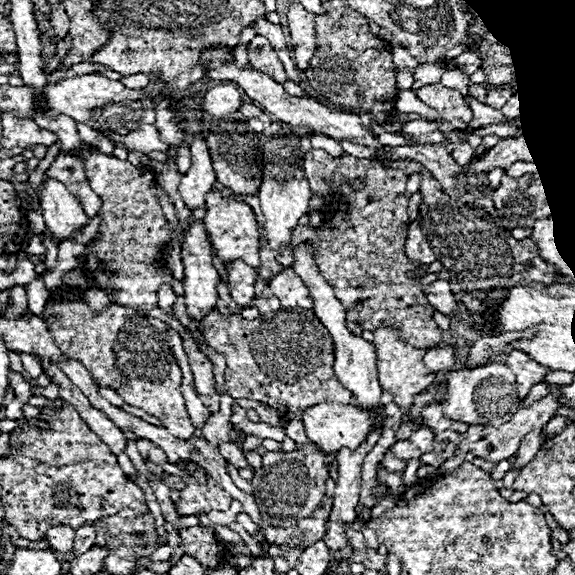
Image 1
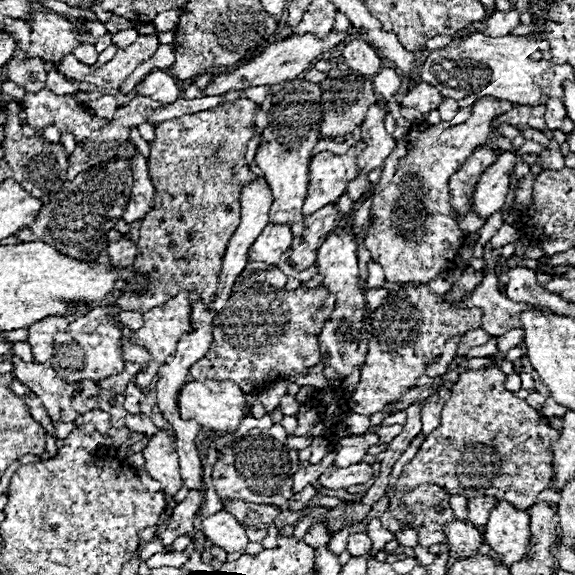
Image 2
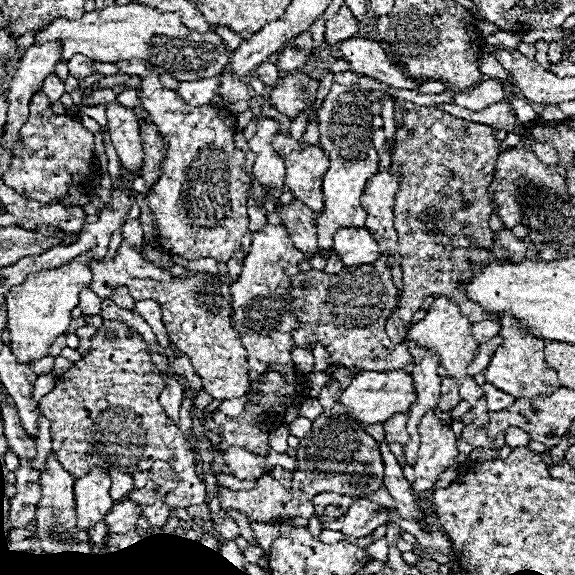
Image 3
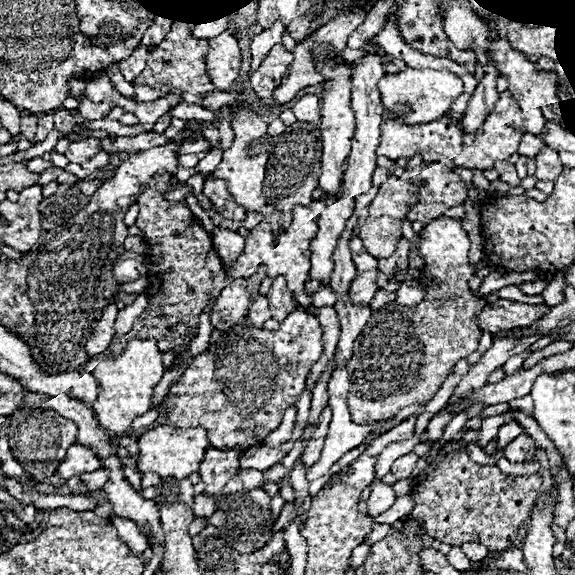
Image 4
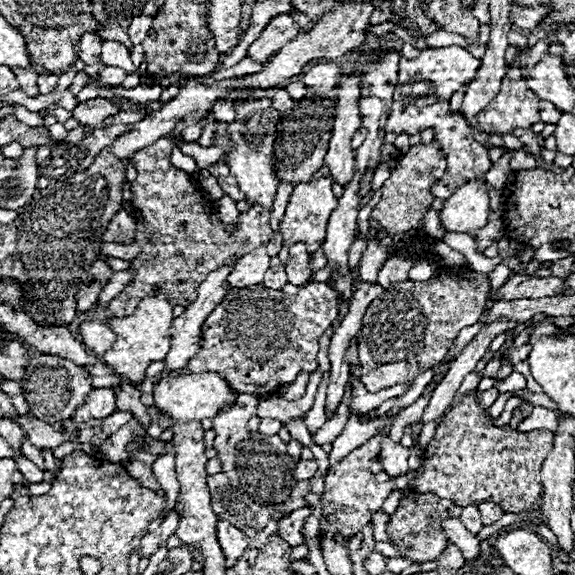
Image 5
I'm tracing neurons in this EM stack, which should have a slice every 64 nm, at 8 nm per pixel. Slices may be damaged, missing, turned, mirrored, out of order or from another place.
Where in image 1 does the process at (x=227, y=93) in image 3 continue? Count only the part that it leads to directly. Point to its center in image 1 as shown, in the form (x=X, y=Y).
(x=144, y=138)

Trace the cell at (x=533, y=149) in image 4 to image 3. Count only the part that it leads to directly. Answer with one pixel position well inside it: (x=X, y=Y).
(x=81, y=67)

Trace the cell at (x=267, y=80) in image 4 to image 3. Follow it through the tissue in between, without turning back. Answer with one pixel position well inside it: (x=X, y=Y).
(x=341, y=23)

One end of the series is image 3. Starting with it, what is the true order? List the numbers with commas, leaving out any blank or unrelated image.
3, 2, 1, 5, 4

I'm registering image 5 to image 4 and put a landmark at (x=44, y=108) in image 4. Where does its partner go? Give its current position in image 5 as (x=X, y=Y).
(x=59, y=70)

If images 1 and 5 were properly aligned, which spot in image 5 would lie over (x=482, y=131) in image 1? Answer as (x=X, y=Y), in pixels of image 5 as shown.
(x=61, y=111)

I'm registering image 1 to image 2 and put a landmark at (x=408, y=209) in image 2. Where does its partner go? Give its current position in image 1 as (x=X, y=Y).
(x=134, y=233)

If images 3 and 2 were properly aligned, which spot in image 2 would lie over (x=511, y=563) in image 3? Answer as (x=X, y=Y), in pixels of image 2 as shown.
(x=79, y=564)

